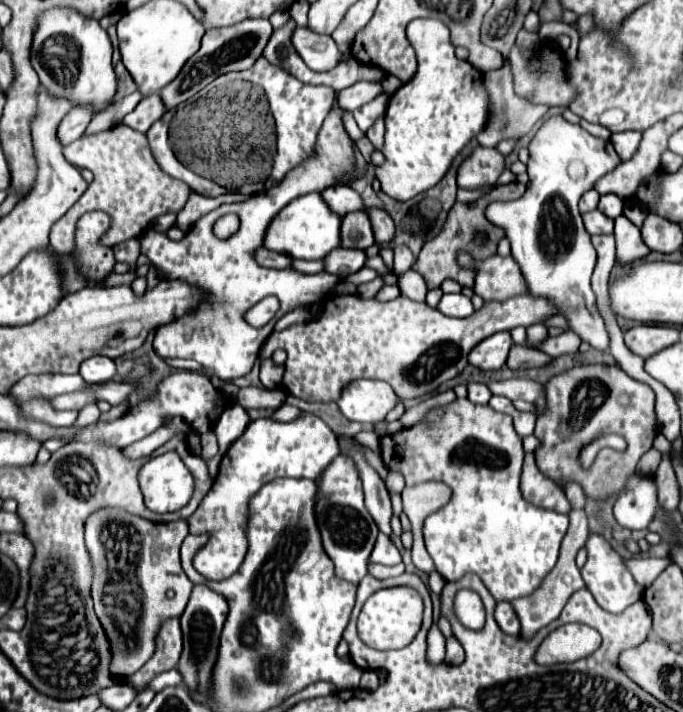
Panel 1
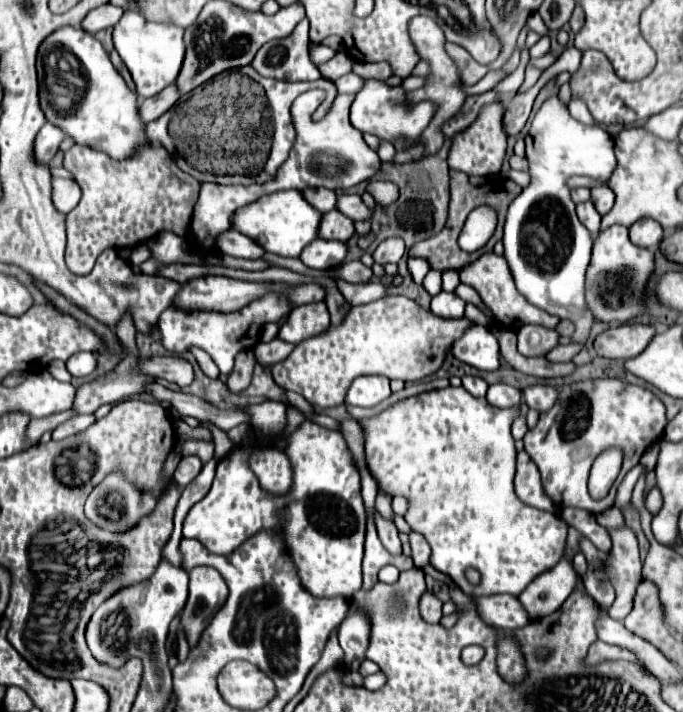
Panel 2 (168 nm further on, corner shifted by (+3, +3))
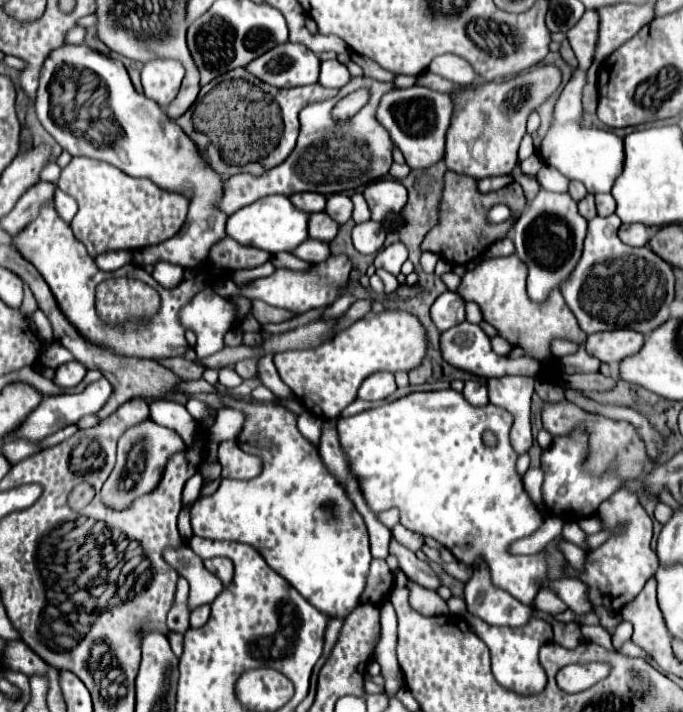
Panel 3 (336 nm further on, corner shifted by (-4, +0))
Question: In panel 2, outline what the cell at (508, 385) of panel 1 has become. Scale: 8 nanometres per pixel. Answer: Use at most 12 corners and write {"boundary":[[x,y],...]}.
{"boundary":[[528,386],[522,390],[526,404],[548,412],[558,398],[552,386]]}

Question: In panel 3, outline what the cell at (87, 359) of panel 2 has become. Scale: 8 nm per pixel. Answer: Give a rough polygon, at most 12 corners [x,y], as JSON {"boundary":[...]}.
{"boundary":[[79,361],[57,369],[55,383],[75,387],[87,373]]}

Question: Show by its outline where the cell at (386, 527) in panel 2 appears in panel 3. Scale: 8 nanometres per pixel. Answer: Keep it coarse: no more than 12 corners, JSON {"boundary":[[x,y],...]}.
{"boundary":[[391,539],[389,553],[417,585],[437,589],[439,577],[411,549]]}

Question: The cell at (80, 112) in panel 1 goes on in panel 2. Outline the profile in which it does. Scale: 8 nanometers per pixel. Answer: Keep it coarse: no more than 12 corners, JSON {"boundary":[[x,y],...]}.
{"boundary":[[44,124],[34,140],[34,158],[48,164],[64,140],[62,130]]}

